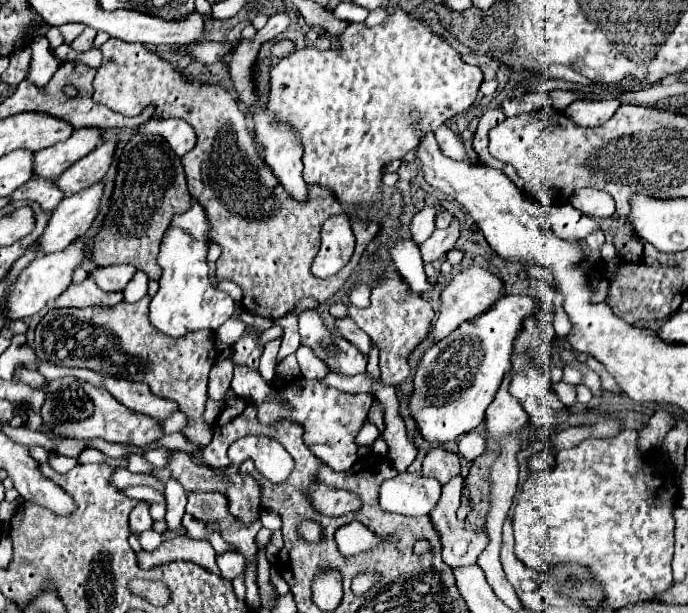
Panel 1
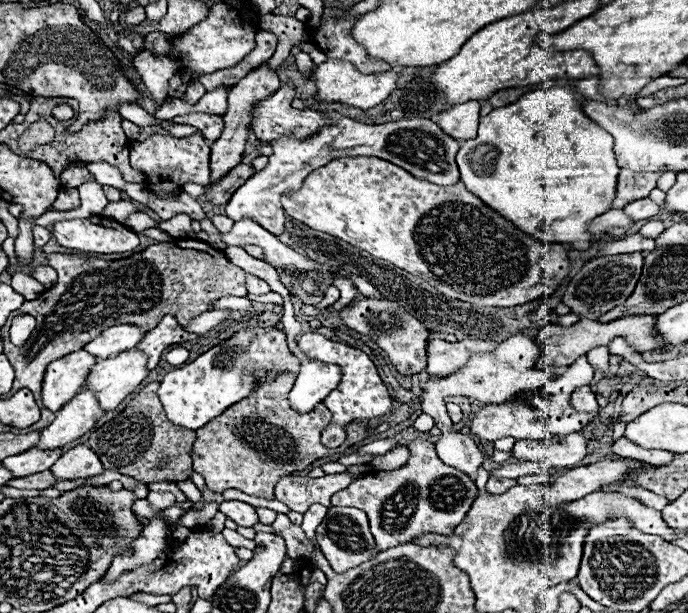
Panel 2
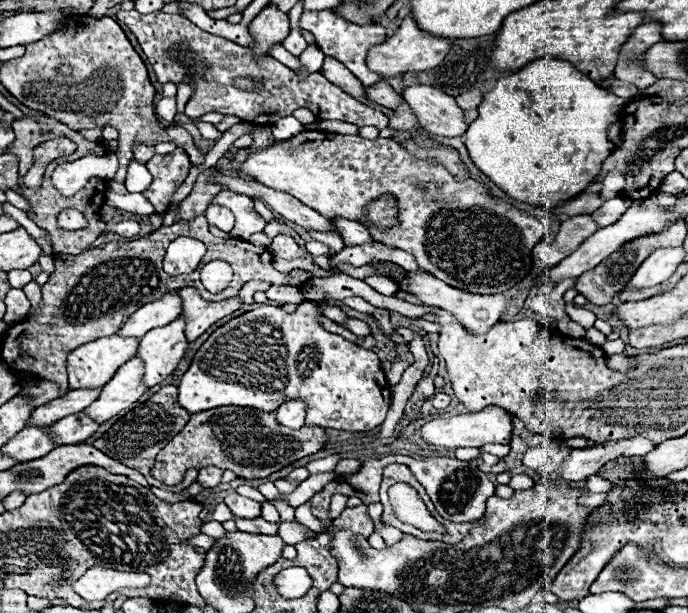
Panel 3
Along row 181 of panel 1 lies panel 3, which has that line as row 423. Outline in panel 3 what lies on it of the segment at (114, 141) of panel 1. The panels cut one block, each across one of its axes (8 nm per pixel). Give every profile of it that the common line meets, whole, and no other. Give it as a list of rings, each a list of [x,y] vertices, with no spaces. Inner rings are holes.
[[[86,412],[70,414],[56,424],[52,424],[52,438],[54,444],[80,444],[86,438],[90,438],[98,430],[98,422],[94,422]]]

